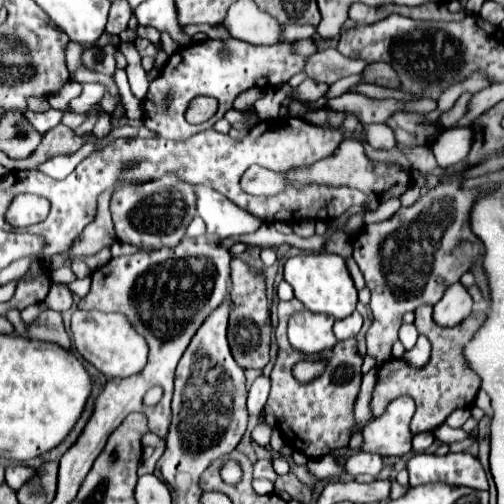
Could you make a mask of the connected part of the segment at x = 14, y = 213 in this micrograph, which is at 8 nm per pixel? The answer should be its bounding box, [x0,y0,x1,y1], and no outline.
[6,195,50,227]

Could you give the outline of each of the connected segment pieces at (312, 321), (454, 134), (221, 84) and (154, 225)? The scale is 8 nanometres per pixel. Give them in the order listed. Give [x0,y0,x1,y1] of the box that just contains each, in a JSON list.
[[288,311,334,353],[434,127,473,167],[144,39,304,141],[110,175,196,247]]

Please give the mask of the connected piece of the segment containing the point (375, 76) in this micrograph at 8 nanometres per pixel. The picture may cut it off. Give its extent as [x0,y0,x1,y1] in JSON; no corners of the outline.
[364,61,400,89]

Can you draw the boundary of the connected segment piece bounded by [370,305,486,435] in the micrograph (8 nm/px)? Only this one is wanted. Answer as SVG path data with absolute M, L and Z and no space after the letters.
M420 305L420 309L416 309L414 315L416 315L414 325L418 327L418 333L424 335L424 337L428 337L428 341L432 343L430 361L424 367L420 367L420 369L412 367L404 359L390 357L388 361L384 361L380 365L380 369L378 369L378 381L376 381L374 391L372 391L372 401L370 401L372 417L370 417L370 421L374 421L376 417L380 417L384 413L384 409L396 397L408 395L416 403L416 413L414 413L414 417L410 421L410 431L412 431L412 435L418 435L418 433L430 433L430 431L438 429L452 411L466 409L466 407L474 405L476 393L480 389L480 379L464 363L462 349L472 339L472 335L476 333L476 329L484 323L484 315L486 313L472 313L460 325L450 327L450 329L444 329L444 327L440 327L440 325L436 325L432 321L432 311L428 309L428 305Z

